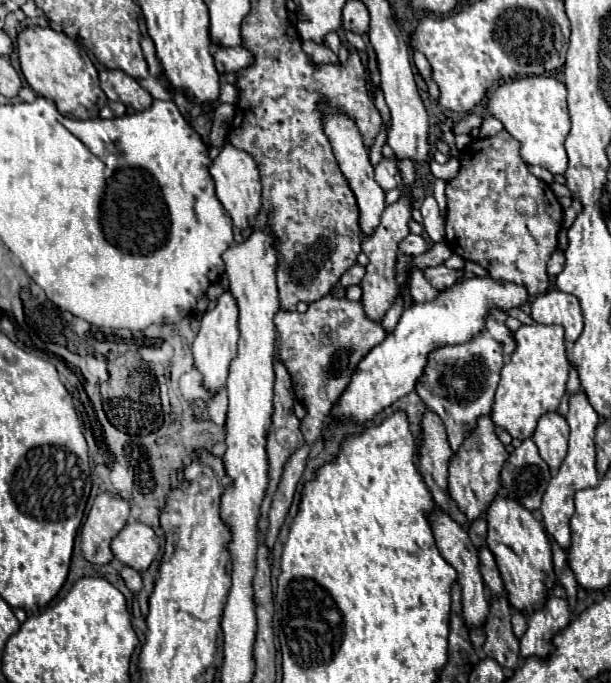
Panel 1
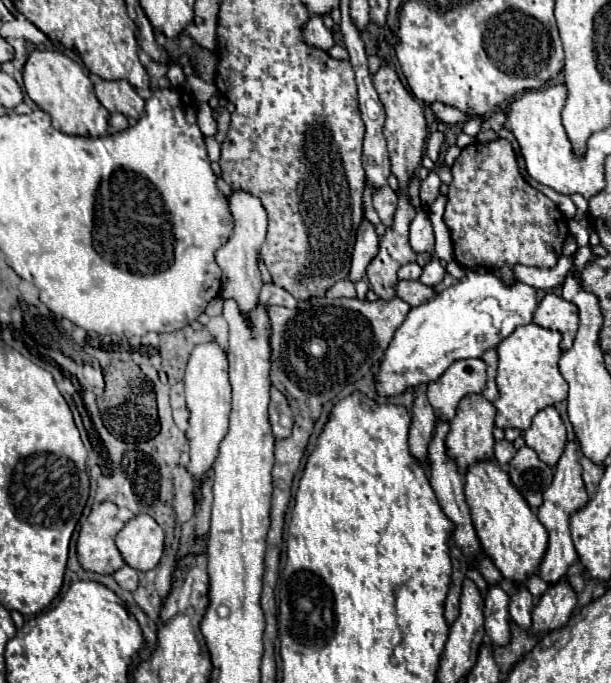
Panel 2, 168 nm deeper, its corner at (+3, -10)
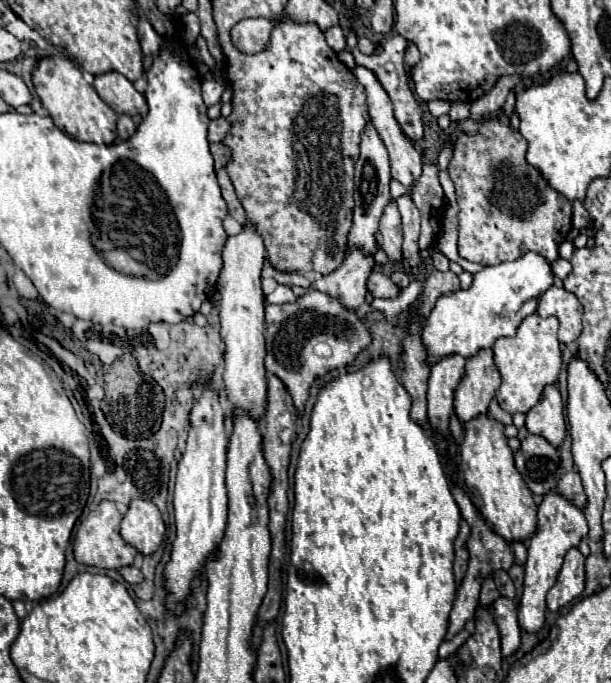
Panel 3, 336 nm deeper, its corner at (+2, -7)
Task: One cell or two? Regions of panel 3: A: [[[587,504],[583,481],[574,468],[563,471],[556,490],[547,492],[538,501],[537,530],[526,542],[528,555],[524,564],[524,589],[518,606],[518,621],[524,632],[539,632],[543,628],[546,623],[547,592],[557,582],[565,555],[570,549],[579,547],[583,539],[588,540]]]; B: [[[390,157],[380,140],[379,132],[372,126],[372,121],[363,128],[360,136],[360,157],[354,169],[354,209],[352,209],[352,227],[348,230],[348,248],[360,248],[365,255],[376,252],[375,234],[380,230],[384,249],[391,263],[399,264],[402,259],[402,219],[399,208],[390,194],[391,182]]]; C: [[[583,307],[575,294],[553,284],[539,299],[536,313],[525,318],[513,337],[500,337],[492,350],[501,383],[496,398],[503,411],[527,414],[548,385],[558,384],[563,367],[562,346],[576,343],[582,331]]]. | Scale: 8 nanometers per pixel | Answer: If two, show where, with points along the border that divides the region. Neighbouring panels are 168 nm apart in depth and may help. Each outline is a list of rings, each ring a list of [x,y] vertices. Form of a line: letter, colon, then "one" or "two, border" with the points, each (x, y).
A: two, border (555, 490), (570, 498), (584, 511)
B: two, border (391, 200), (385, 205), (381, 213), (378, 229)
C: two, border (536, 313), (544, 317), (552, 315), (558, 320), (557, 340), (561, 346)

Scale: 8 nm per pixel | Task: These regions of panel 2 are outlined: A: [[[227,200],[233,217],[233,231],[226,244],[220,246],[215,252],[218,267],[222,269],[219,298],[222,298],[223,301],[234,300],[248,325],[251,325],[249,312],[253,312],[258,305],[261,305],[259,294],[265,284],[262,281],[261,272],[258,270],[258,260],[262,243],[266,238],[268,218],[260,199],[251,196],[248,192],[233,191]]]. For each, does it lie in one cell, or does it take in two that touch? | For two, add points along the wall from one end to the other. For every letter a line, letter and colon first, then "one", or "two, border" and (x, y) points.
A: one

